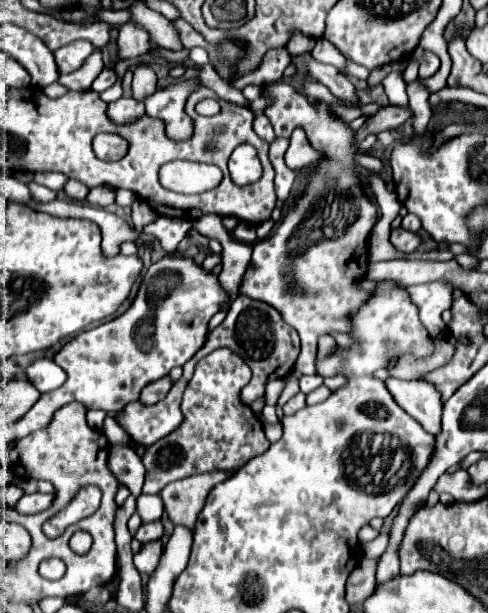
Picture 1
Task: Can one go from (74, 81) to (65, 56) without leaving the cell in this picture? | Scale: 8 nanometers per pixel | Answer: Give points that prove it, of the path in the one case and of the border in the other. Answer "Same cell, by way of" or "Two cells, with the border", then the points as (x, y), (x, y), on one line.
Two cells, with the border (60, 74), (63, 75), (70, 74), (71, 72), (76, 72), (84, 64), (84, 61), (88, 59), (90, 55), (92, 55), (94, 47)

